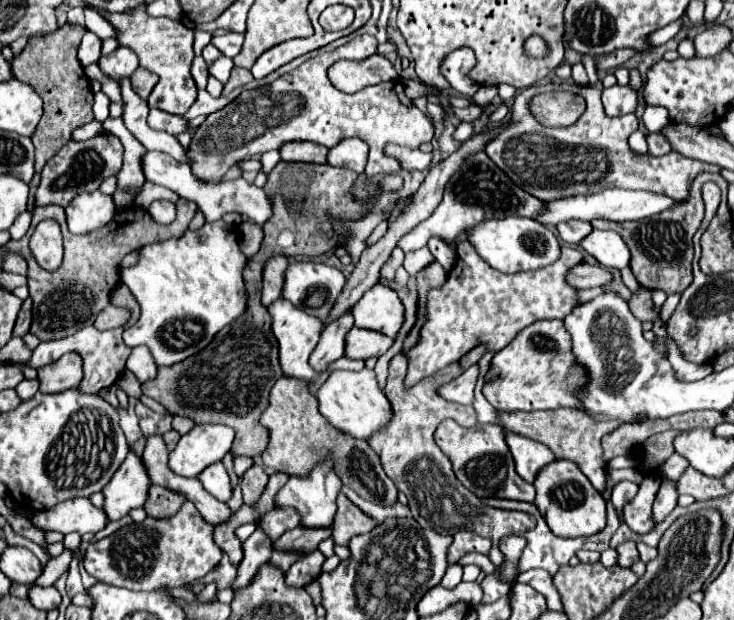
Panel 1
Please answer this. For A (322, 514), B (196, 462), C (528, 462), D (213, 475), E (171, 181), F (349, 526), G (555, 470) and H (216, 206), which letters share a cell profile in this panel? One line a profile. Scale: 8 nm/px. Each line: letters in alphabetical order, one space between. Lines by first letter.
A
B
C
D
E H
F
G

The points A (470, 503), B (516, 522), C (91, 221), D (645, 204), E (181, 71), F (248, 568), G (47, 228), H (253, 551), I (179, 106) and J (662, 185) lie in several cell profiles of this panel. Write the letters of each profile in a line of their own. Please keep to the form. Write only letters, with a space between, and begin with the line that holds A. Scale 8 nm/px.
A B
C
D
E I
F H
G
J

